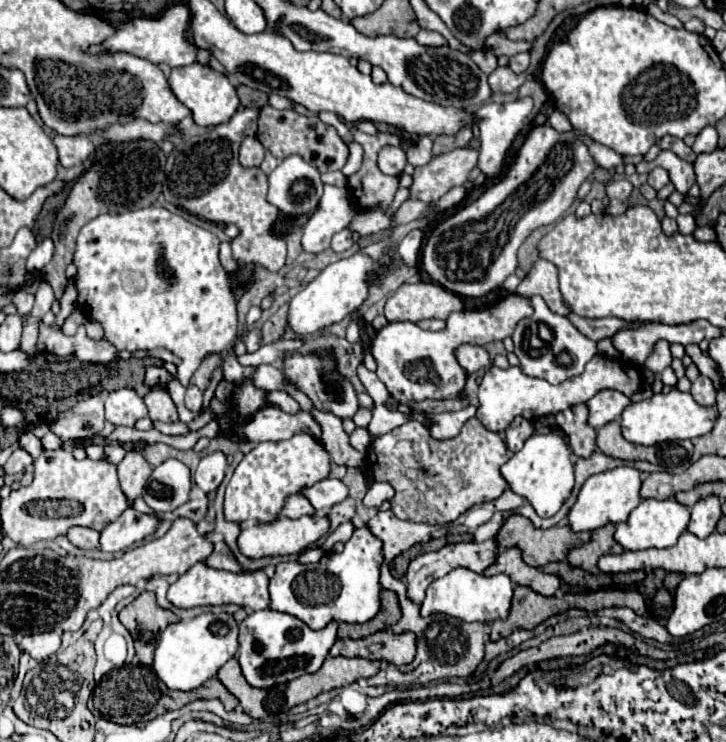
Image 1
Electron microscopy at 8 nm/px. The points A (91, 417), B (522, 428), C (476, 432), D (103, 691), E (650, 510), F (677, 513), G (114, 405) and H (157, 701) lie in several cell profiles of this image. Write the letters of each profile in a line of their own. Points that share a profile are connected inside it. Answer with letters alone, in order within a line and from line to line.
A
B
C
D H
E F
G

